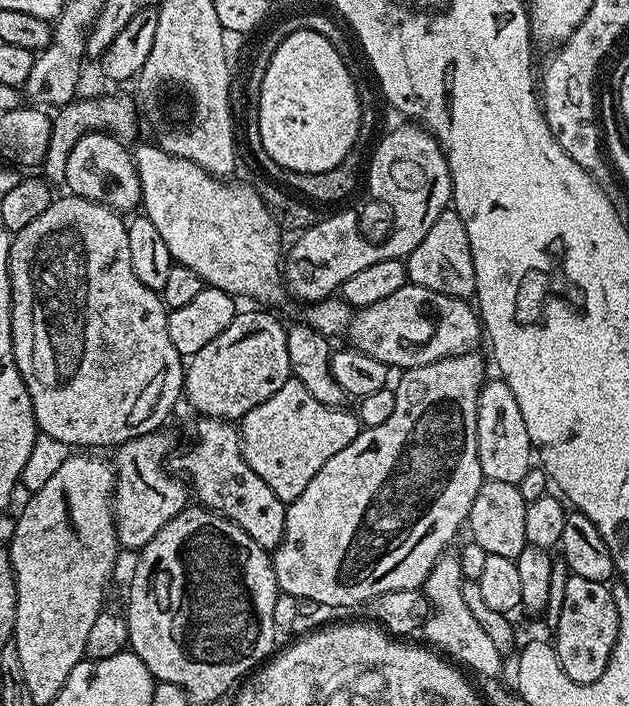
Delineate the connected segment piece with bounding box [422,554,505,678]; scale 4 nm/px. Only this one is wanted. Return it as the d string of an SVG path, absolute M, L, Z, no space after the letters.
M459 555L440 556L422 586L428 607L431 609L428 613L428 621L423 626L422 636L429 640L425 641L433 649L439 650L445 657L451 658L457 665L467 669L469 673L477 672L480 678L499 677L505 657L498 650L498 646L494 646L493 640L486 635L486 630L478 626L474 614L470 614L470 609L466 607L466 602L462 598L464 582Z

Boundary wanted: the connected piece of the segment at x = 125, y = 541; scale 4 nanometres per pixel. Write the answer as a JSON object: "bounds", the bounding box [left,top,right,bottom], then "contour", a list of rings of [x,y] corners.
{"bounds":[114,430,190,550],"contour":[[[157,430],[127,440],[115,449],[114,471],[116,474],[116,491],[114,493],[114,511],[116,514],[116,536],[121,549],[139,550],[190,504],[190,488],[179,475],[171,476],[164,472],[164,455],[172,448],[172,440],[167,431]]]}

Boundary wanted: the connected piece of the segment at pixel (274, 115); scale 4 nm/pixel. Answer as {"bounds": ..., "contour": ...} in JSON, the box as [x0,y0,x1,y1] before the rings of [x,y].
{"bounds":[256,30,359,172],"contour":[[[298,30],[297,33],[290,34],[282,42],[274,54],[270,58],[270,62],[266,66],[266,74],[262,78],[262,90],[260,91],[260,109],[258,110],[258,118],[256,123],[260,125],[260,137],[262,138],[262,146],[264,152],[270,154],[270,158],[274,158],[274,162],[283,168],[289,168],[292,172],[325,172],[326,170],[334,170],[334,166],[338,166],[344,161],[346,156],[355,149],[355,139],[358,138],[359,128],[359,98],[356,93],[356,81],[350,74],[350,70],[346,68],[345,60],[339,56],[334,50],[334,46],[316,33],[314,30]]]}

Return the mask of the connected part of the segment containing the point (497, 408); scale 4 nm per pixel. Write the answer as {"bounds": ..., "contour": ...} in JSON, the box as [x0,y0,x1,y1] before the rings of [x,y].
{"bounds":[478,378,534,485],"contour":[[[493,378],[480,387],[478,398],[478,462],[485,480],[510,482],[519,485],[522,478],[534,467],[534,449],[526,422],[522,422],[522,410],[518,410],[518,398],[506,381]]]}

